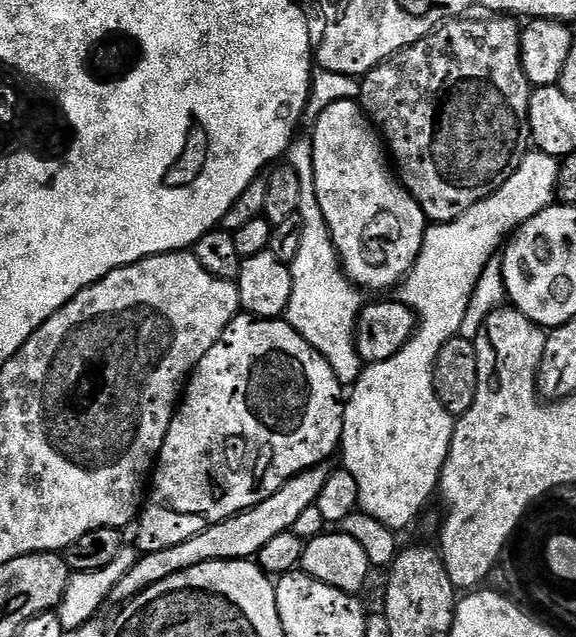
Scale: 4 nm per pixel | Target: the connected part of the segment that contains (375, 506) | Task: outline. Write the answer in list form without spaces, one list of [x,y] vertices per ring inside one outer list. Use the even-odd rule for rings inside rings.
[[[527,152],[522,157],[516,172],[512,172],[512,176],[504,180],[500,189],[489,194],[484,200],[472,204],[472,208],[468,208],[468,211],[462,213],[456,220],[435,223],[427,227],[425,240],[422,242],[421,251],[414,261],[413,268],[396,290],[397,301],[416,312],[424,309],[424,314],[417,315],[414,334],[408,340],[408,344],[404,344],[404,348],[396,352],[396,356],[369,363],[363,374],[364,363],[362,357],[358,355],[357,348],[354,347],[354,325],[357,324],[358,313],[362,311],[364,305],[363,291],[346,277],[346,272],[342,269],[342,262],[334,247],[330,229],[324,220],[324,212],[320,212],[320,204],[314,206],[314,202],[310,202],[310,194],[306,194],[306,190],[300,190],[297,213],[304,224],[304,236],[300,239],[300,252],[296,252],[296,260],[289,263],[292,296],[284,318],[300,337],[308,340],[308,344],[312,344],[314,350],[321,352],[324,360],[328,360],[332,372],[336,372],[343,387],[350,388],[359,377],[354,391],[351,394],[349,391],[344,402],[346,411],[340,458],[342,454],[341,465],[348,472],[352,472],[356,488],[360,488],[358,504],[361,512],[356,512],[343,520],[340,530],[341,533],[352,536],[352,540],[356,540],[356,544],[364,548],[371,567],[386,568],[393,563],[399,553],[400,545],[398,546],[390,530],[402,530],[405,526],[412,525],[414,517],[425,508],[426,501],[433,494],[435,497],[442,480],[442,469],[448,460],[456,418],[446,411],[444,404],[440,404],[434,391],[436,356],[448,339],[459,335],[471,294],[487,262],[495,255],[496,246],[501,247],[505,238],[528,219],[534,218],[541,210],[547,210],[548,207],[555,205],[559,165],[559,159],[552,156],[541,152]]]

